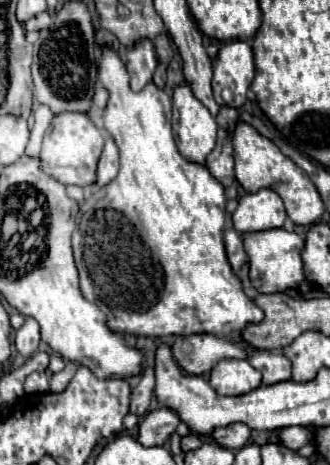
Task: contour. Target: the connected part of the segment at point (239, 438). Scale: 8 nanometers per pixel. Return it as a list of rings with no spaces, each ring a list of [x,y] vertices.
[[[231,423],[213,431],[213,439],[227,449],[241,449],[249,441],[251,429],[245,423]]]

